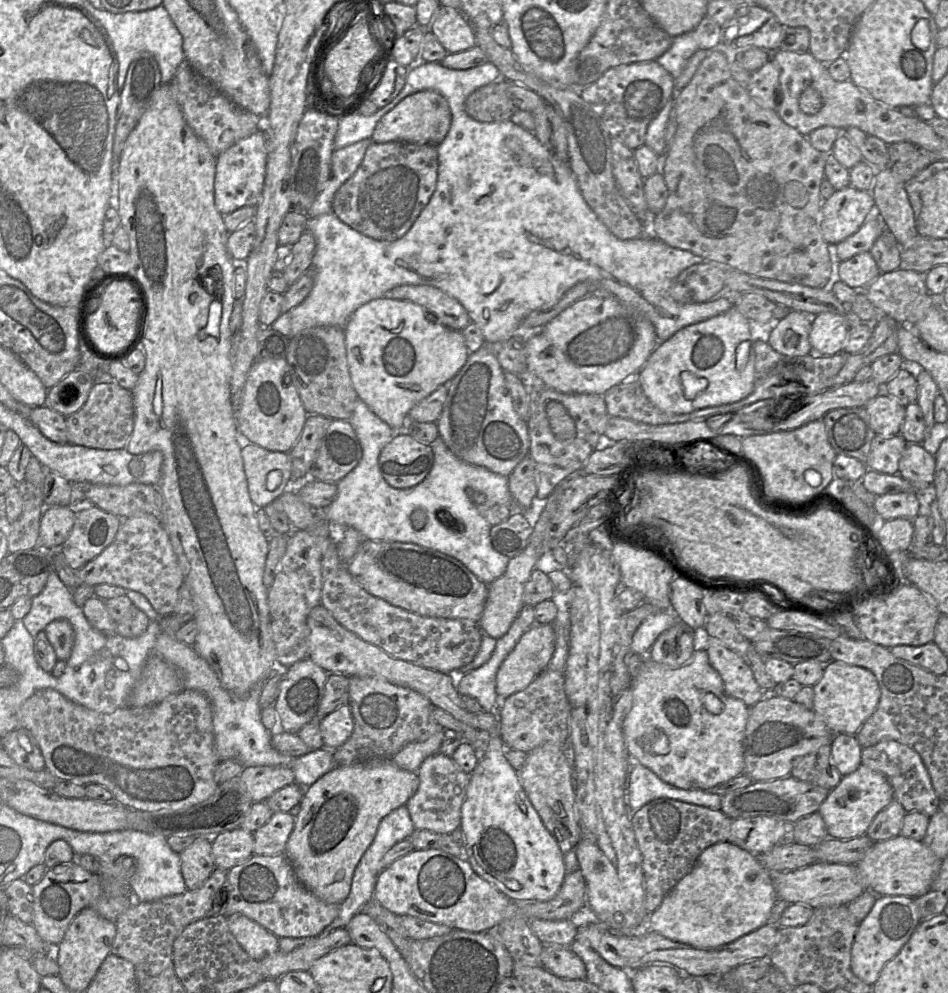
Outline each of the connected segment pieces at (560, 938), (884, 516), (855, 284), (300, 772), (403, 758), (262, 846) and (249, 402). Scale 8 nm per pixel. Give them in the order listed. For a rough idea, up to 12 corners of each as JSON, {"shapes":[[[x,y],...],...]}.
{"shapes":[[[530,920],[544,944],[570,947],[579,929],[568,920]],[[917,491],[883,494],[872,507],[882,520],[913,520]],[[870,252],[839,261],[836,278],[855,290],[881,274]],[[322,748],[297,758],[295,783],[306,789],[337,765]],[[442,729],[425,741],[406,745],[392,758],[417,773],[427,757],[439,752]],[[274,813],[253,833],[253,855],[285,852],[295,821]],[[287,360],[255,361],[239,432],[288,453],[307,417]]]}

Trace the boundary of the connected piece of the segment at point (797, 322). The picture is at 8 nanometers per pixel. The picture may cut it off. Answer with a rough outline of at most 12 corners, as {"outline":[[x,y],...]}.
{"outline":[[790,310],[770,326],[766,341],[785,356],[806,356],[810,315]]}

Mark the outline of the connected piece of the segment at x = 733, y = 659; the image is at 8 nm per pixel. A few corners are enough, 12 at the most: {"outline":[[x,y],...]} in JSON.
{"outline":[[708,636],[705,651],[728,695],[749,708],[767,696],[745,661]]}

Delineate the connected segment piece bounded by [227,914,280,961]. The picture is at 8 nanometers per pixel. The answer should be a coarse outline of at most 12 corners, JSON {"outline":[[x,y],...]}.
{"outline":[[246,916],[227,923],[237,942],[260,961],[279,950],[280,938]]}

